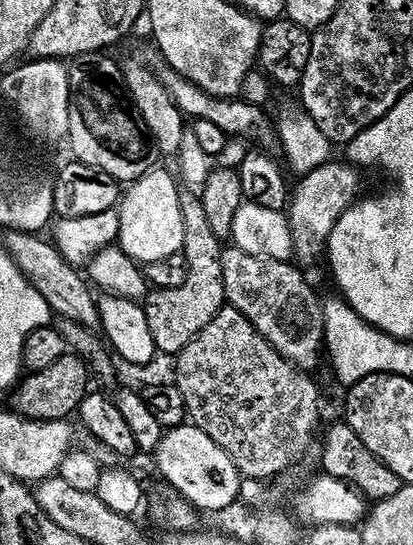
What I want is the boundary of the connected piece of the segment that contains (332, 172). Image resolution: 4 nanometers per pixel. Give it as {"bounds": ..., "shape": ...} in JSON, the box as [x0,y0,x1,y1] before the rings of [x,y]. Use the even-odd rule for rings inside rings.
{"bounds":[287,160,361,262],"shape":[[[334,160],[323,168],[315,168],[315,172],[304,175],[298,182],[301,183],[296,184],[287,207],[289,228],[293,233],[296,261],[313,262],[326,249],[335,224],[358,201],[361,178],[351,167]]]}

